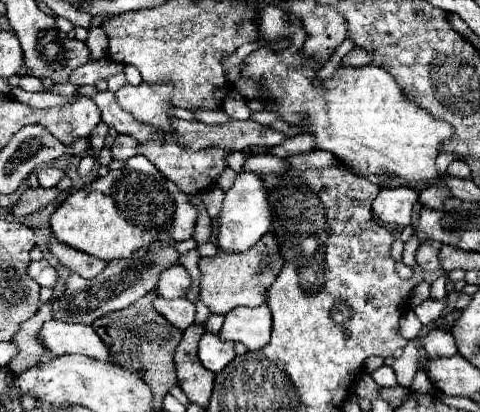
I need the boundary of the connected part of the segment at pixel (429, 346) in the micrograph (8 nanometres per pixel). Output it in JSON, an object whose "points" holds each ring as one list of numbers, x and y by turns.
{"points":[[440,329,430,331,424,339,420,339,420,345,424,347,424,351,430,359,434,359,434,357,452,357,452,355,458,353,454,337,446,331,440,331]]}

